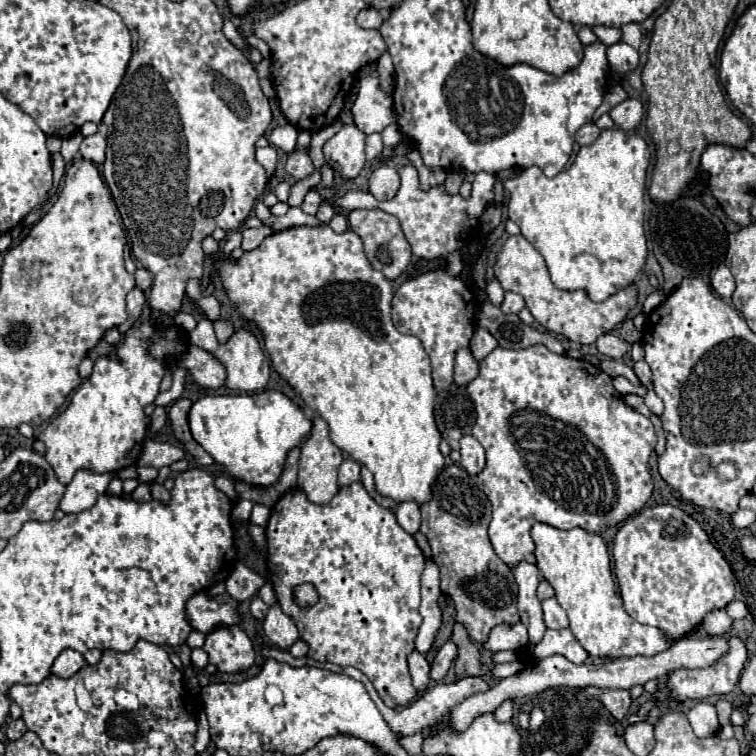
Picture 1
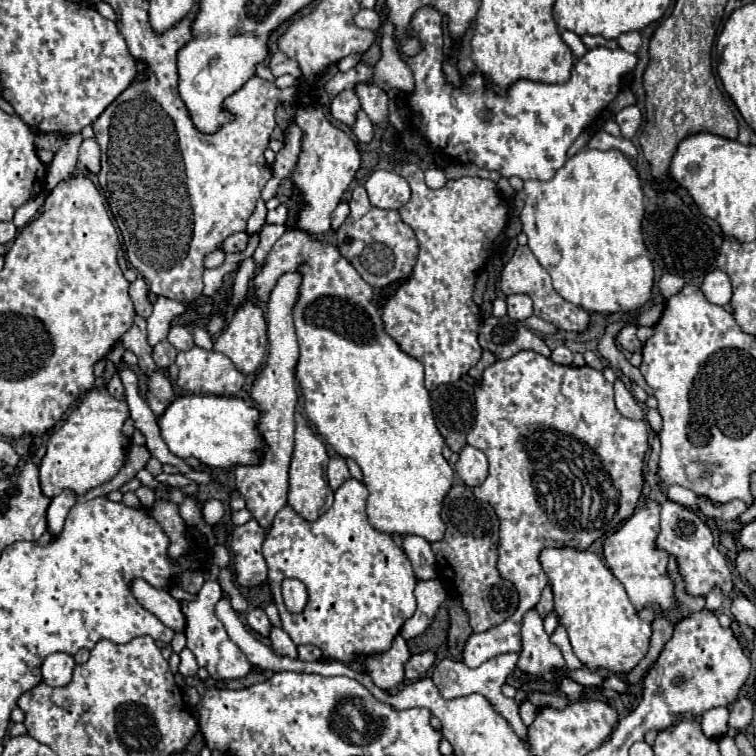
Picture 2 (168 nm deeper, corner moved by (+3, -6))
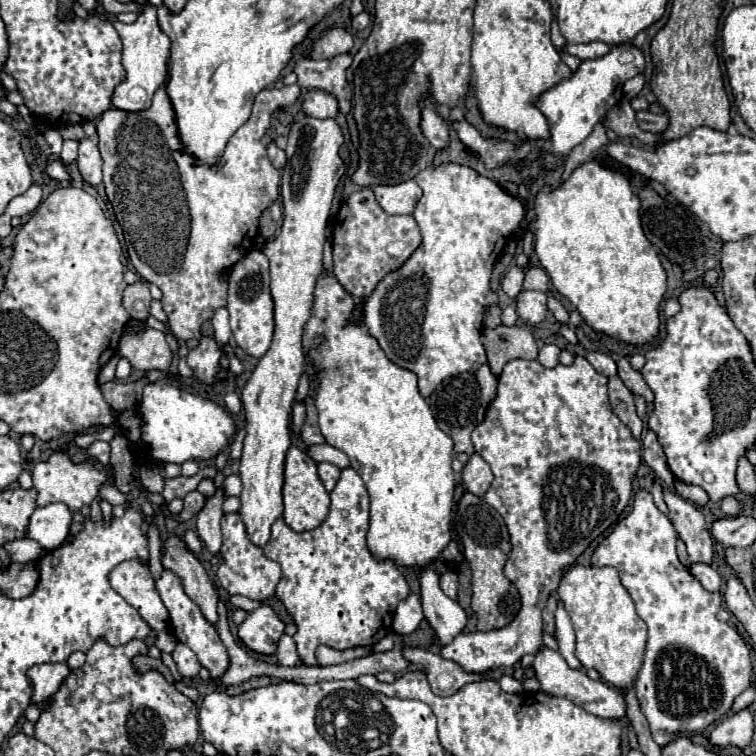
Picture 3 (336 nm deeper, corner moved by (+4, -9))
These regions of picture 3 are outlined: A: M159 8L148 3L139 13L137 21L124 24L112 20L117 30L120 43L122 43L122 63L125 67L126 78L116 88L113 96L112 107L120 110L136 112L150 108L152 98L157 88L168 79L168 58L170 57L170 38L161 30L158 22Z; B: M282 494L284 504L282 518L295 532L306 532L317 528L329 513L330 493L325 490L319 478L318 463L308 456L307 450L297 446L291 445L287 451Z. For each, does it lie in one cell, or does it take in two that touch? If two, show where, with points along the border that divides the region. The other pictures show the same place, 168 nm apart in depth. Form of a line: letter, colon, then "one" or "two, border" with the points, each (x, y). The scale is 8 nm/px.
A: one
B: one

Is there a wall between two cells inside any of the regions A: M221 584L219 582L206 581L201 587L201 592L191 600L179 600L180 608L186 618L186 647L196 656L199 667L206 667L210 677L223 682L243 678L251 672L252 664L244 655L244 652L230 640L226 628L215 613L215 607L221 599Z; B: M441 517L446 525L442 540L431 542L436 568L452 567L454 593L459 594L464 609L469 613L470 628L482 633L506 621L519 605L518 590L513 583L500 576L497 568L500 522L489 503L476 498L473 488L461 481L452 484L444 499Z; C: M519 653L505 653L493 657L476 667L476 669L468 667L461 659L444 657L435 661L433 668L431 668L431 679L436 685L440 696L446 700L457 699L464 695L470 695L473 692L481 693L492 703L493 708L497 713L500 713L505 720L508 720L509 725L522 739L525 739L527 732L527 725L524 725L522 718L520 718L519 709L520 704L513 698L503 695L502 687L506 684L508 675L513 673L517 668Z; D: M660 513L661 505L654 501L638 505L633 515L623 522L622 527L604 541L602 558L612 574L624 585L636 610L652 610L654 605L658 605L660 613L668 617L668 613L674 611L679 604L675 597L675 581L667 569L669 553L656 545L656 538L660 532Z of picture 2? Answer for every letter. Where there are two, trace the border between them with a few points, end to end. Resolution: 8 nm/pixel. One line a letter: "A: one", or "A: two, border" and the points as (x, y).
A: one
B: one
C: one
D: one

